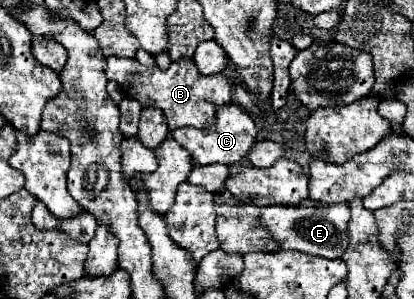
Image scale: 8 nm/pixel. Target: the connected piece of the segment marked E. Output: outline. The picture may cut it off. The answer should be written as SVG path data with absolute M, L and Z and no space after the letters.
M305 199L301 205L271 205L271 207L261 207L261 223L271 231L277 241L281 241L281 249L293 249L301 251L307 255L323 257L323 259L341 259L347 245L349 245L349 203L337 203L337 205L321 205Z

